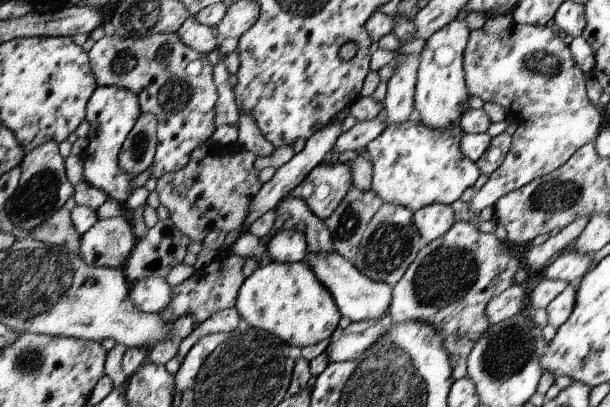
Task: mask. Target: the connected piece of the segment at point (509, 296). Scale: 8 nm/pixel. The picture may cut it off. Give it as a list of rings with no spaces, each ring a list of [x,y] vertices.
[[[510,285],[498,296],[492,297],[485,308],[485,315],[490,325],[520,313],[526,304],[526,294],[521,285]]]

